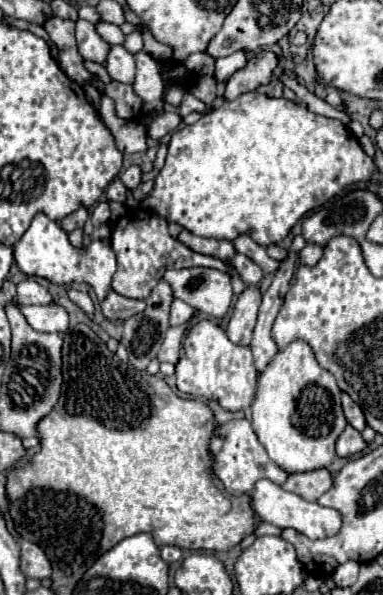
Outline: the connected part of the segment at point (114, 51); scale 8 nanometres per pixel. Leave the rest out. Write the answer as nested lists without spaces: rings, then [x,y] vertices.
[[[113,45],[109,49],[107,61],[105,61],[105,69],[107,69],[107,73],[109,73],[109,77],[113,81],[119,81],[119,83],[133,83],[135,81],[133,55],[121,45]]]

